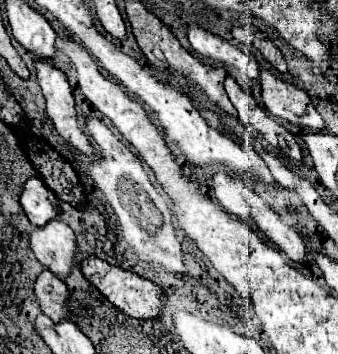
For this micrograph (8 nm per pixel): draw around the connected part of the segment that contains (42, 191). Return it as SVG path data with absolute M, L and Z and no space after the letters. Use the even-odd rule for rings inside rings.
M29 177L19 189L19 205L33 225L43 225L59 211L57 197L39 177Z

